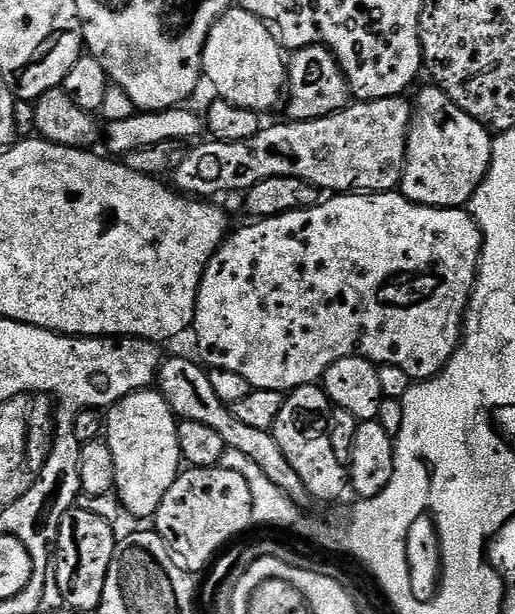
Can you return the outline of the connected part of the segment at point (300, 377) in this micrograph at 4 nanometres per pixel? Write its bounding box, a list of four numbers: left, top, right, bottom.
[192,192,482,392]

